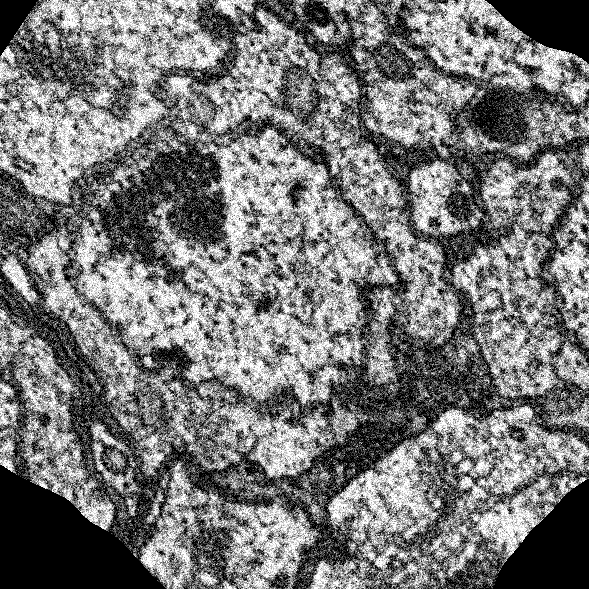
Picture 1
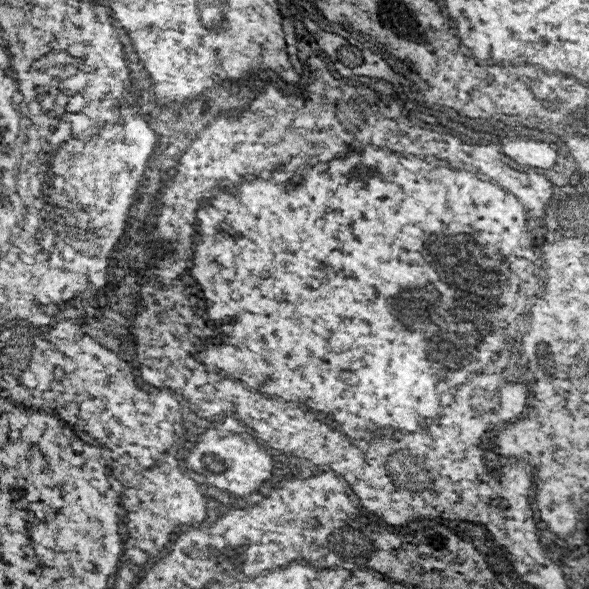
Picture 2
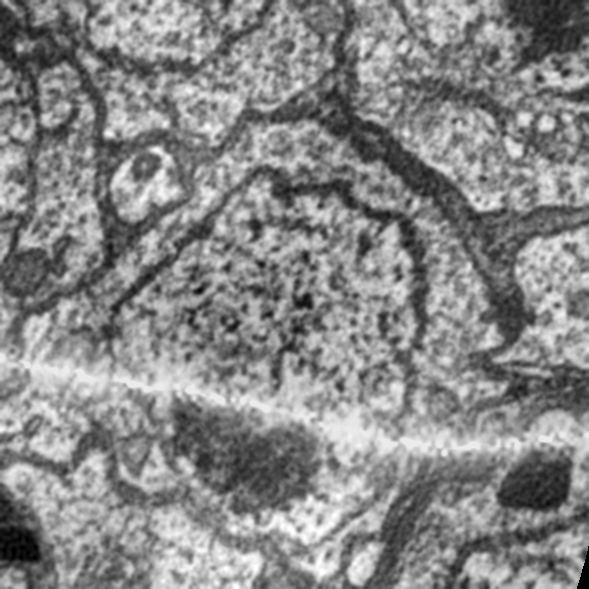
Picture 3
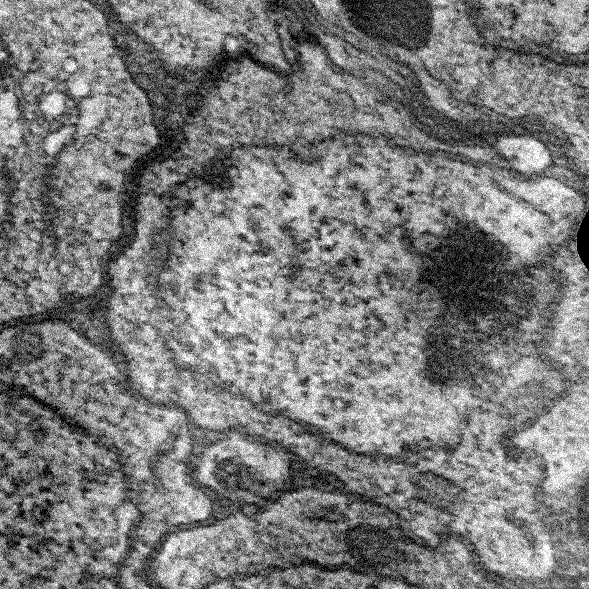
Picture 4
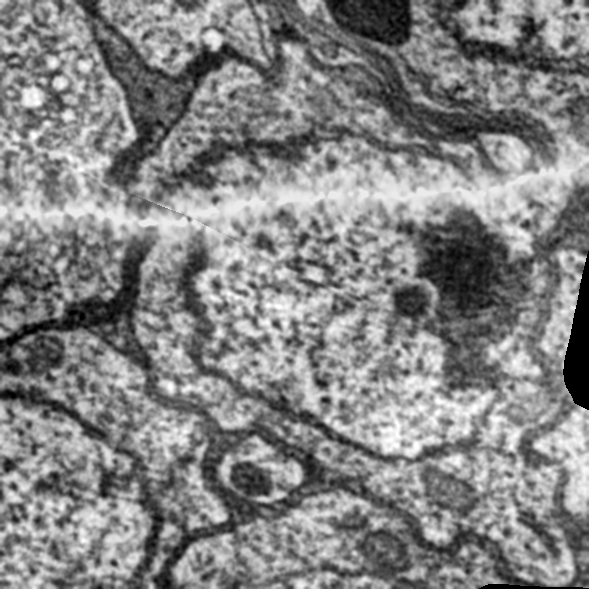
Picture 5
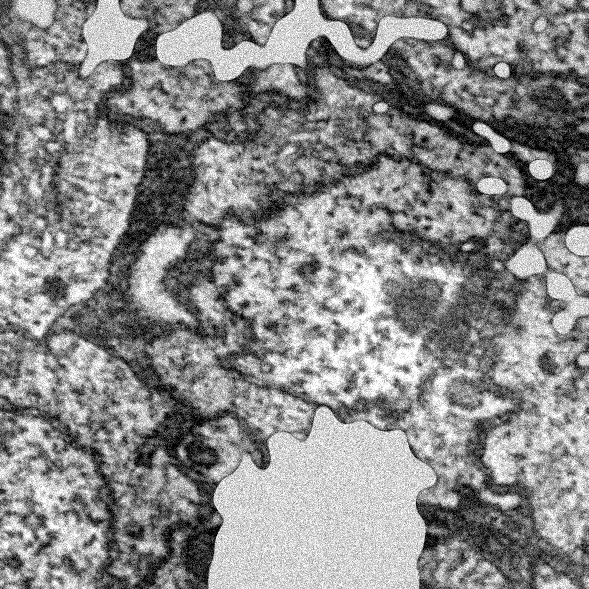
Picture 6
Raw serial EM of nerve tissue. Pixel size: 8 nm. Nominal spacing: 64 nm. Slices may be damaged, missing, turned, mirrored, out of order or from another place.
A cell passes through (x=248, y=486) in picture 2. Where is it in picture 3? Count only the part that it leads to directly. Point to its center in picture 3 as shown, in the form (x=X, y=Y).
(x=149, y=179)

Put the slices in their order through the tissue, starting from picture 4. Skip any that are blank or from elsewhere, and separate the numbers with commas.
4, 5, 3, 2, 1, 6

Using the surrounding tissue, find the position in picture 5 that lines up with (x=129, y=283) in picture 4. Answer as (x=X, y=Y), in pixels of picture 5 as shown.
(x=149, y=288)

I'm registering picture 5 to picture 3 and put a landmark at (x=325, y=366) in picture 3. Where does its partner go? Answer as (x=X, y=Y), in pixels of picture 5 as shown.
(x=347, y=225)

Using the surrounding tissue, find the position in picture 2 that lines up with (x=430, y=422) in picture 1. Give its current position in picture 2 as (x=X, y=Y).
(x=111, y=264)

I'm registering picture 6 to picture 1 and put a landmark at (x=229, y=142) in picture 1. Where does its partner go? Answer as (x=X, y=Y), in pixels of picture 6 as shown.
(x=434, y=385)

